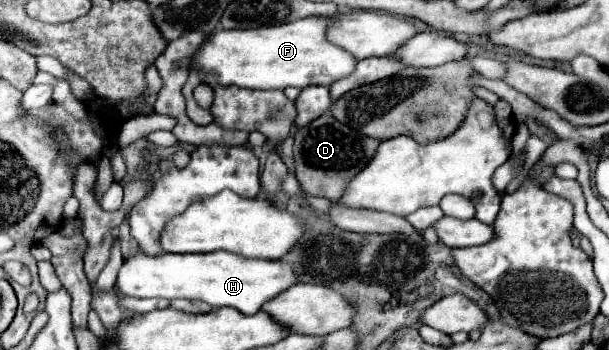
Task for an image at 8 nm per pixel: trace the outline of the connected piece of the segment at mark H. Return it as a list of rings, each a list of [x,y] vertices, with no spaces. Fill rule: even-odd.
[[[135,251],[125,257],[115,287],[129,297],[163,297],[163,299],[201,299],[211,307],[233,307],[245,315],[255,315],[263,303],[271,301],[291,285],[299,283],[299,275],[285,261],[249,259],[237,253],[215,251],[203,255],[163,253],[149,257]]]

